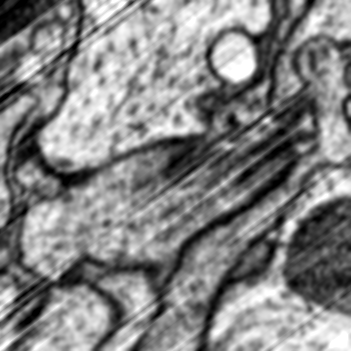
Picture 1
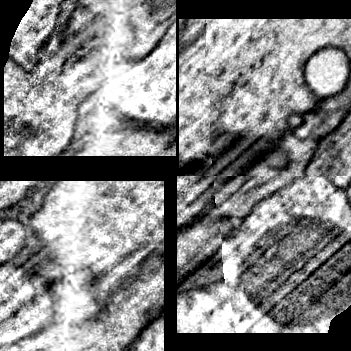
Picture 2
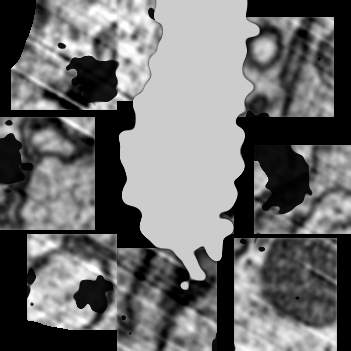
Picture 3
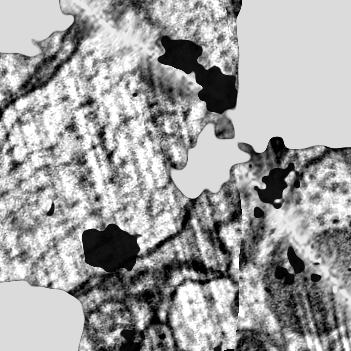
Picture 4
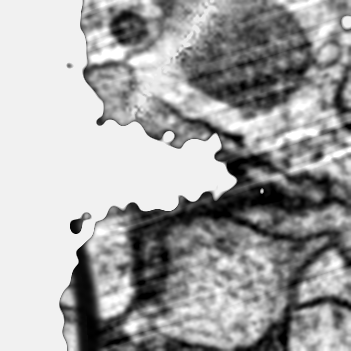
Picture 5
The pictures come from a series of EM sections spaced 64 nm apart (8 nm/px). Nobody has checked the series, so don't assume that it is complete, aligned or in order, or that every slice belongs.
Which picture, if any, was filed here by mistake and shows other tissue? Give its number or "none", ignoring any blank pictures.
none

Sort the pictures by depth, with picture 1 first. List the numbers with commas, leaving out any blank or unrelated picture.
1, 2, 3, 5, 4

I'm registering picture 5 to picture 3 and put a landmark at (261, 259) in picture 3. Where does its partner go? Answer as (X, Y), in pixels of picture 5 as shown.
(236, 110)

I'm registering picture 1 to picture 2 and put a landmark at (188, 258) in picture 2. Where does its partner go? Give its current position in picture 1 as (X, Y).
(214, 254)

